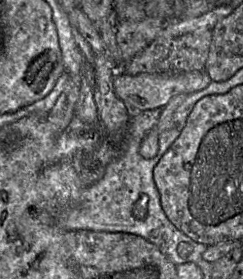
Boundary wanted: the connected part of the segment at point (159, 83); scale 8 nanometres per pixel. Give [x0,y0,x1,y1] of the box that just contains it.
[113,70,212,113]

